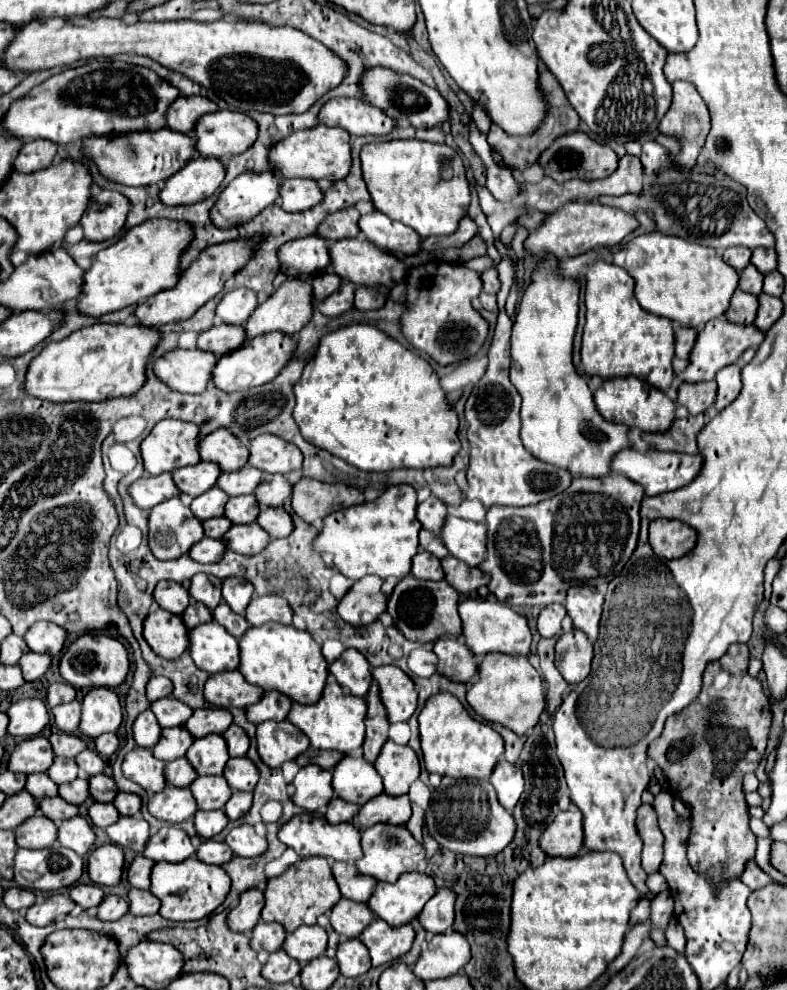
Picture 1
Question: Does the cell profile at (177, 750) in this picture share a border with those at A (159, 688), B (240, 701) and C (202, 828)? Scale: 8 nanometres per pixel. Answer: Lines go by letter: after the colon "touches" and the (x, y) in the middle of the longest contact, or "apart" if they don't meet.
A: apart
B: apart
C: apart

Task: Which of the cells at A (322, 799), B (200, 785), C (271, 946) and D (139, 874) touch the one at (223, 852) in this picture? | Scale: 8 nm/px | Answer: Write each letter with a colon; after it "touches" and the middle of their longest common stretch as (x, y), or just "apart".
A: apart
B: apart
C: apart
D: apart

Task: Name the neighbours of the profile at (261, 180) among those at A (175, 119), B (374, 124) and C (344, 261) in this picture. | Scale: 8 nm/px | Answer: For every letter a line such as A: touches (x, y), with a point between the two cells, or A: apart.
A: apart
B: apart
C: apart

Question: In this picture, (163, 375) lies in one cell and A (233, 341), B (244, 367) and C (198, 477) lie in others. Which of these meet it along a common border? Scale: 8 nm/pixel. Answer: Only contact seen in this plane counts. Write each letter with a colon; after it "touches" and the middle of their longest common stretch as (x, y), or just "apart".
A: touches (209, 351)
B: touches (211, 371)
C: apart

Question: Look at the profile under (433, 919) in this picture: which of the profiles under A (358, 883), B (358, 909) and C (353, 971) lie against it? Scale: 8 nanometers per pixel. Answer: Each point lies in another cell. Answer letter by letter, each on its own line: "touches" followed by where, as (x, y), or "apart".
A: apart
B: apart
C: apart

